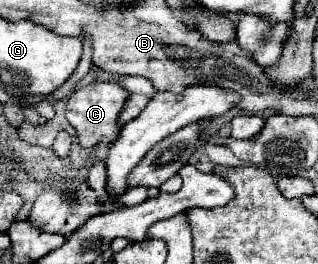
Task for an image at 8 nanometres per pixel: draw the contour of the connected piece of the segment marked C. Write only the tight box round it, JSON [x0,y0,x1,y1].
[67,83,129,149]

